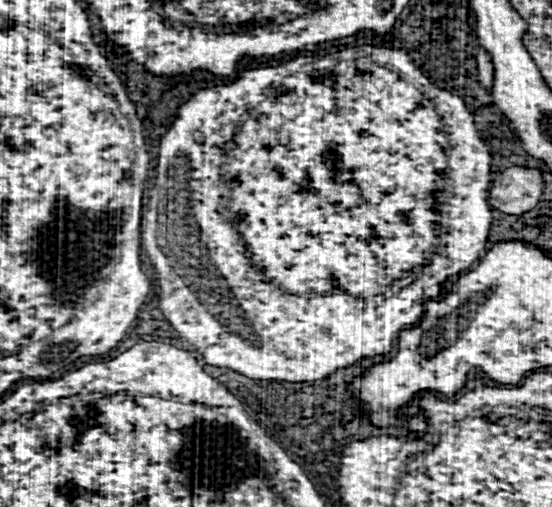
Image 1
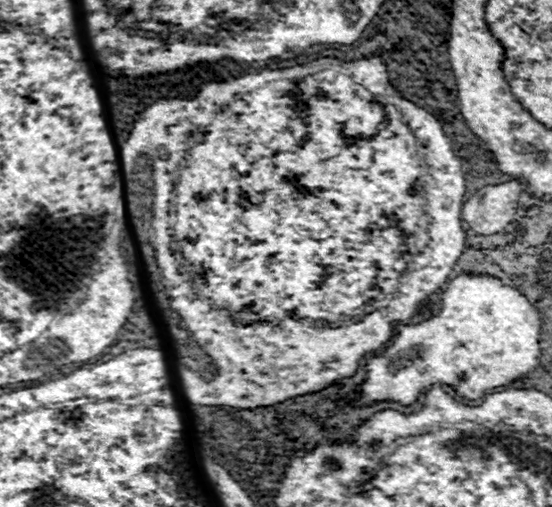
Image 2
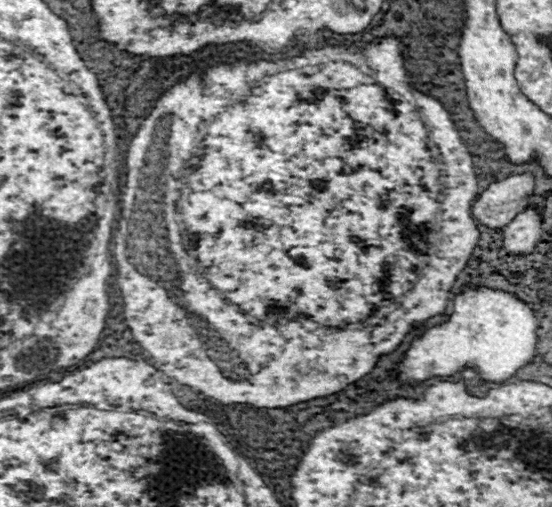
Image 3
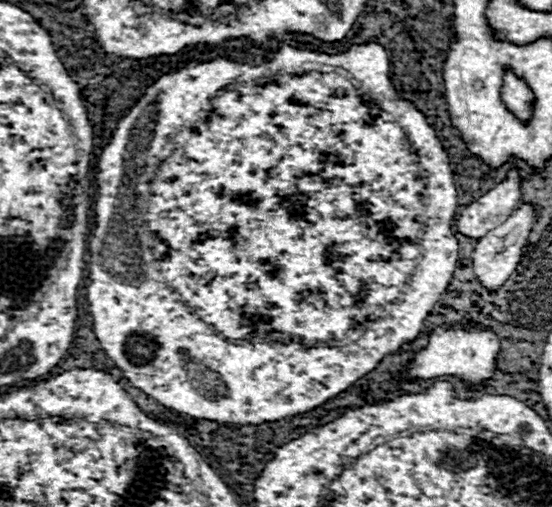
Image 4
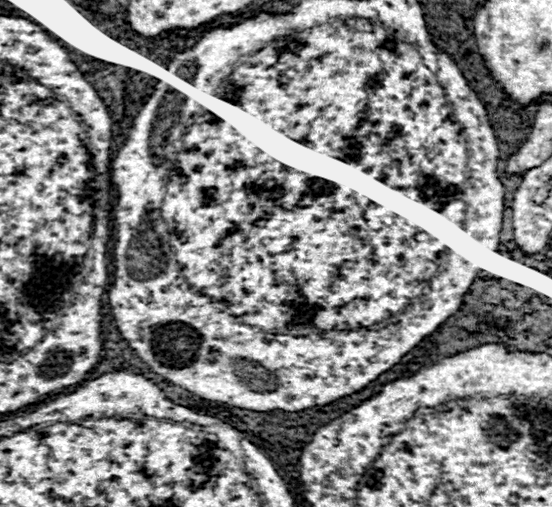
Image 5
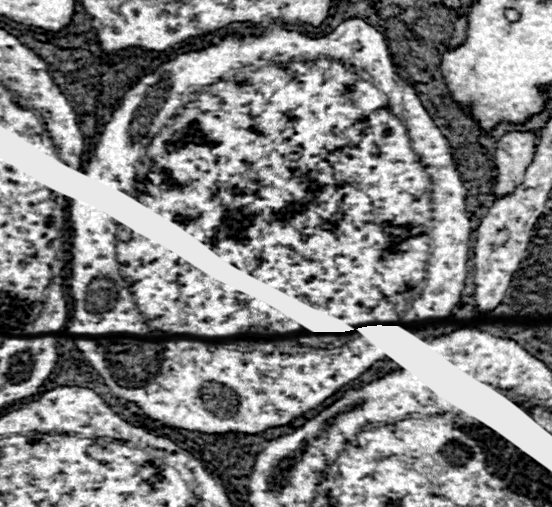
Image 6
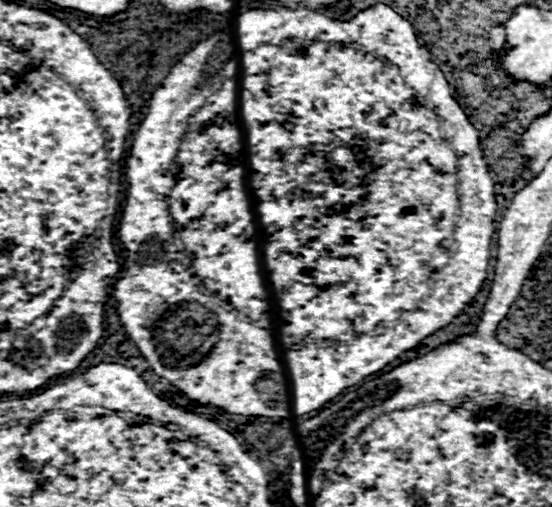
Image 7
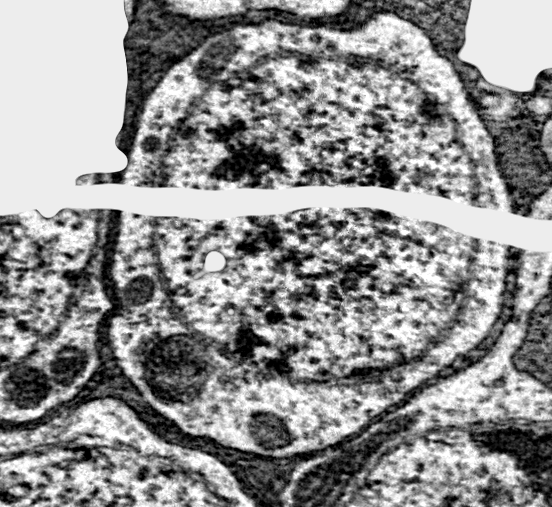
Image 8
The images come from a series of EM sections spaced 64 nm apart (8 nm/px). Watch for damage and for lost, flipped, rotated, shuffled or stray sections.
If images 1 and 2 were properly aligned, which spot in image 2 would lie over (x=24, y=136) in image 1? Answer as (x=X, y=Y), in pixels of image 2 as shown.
(x=7, y=143)

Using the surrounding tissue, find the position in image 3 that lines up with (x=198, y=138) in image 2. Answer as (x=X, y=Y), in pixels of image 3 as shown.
(x=213, y=134)

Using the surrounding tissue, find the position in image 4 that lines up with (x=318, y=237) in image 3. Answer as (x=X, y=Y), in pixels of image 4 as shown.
(x=292, y=251)

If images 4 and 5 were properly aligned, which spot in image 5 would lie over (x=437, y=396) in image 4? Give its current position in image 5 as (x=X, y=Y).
(x=476, y=367)

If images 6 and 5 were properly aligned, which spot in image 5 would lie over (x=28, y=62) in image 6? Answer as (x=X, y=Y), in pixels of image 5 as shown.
(x=53, y=55)

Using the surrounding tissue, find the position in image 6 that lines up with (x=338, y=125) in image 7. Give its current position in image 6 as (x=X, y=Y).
(x=315, y=141)

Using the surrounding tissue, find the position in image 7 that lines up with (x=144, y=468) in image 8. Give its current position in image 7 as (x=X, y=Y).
(x=143, y=436)

